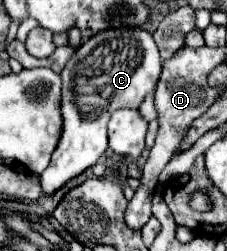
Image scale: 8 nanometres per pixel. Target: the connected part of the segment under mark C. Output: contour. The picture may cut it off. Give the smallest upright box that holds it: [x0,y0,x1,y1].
[39,26,161,194]

